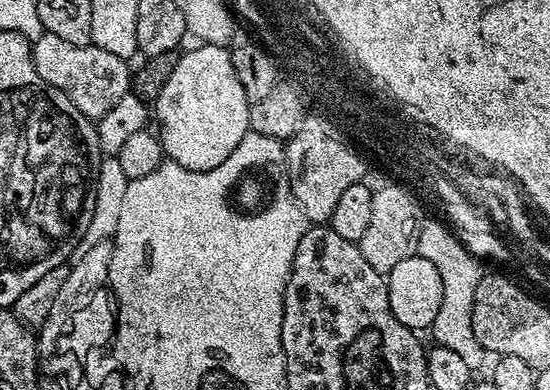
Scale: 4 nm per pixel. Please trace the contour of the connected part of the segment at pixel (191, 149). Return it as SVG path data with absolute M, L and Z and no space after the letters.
M200 43L192 52L183 52L177 66L173 66L173 74L169 74L169 82L165 82L165 90L153 102L153 116L159 119L157 135L163 144L164 157L181 166L185 170L212 172L221 166L237 150L241 138L249 131L251 123L249 114L252 103L247 99L245 90L241 90L241 82L237 82L237 70L233 70L230 51L218 44Z

